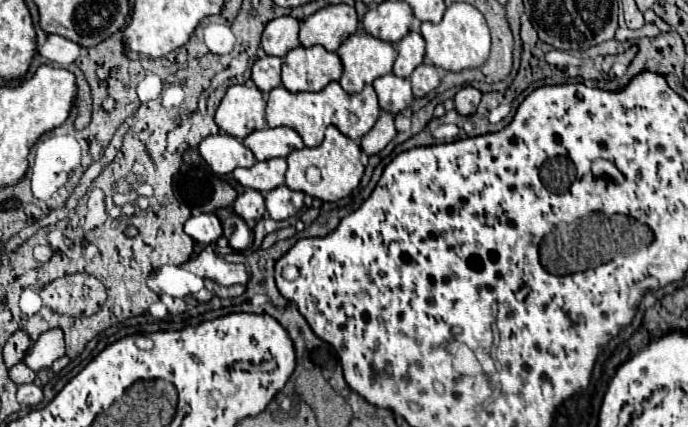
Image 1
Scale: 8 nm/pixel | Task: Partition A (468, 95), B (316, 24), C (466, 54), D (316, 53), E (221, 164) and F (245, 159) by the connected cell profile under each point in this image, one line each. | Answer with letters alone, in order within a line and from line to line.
A
B
C
D
E F

